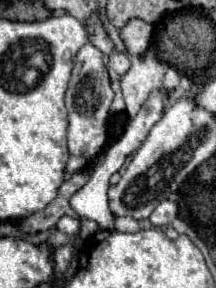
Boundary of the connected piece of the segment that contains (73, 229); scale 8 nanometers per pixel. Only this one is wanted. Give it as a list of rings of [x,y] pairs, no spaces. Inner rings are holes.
[[[61,217],[57,221],[57,229],[67,233],[67,235],[77,235],[79,233],[79,221],[73,217]]]

